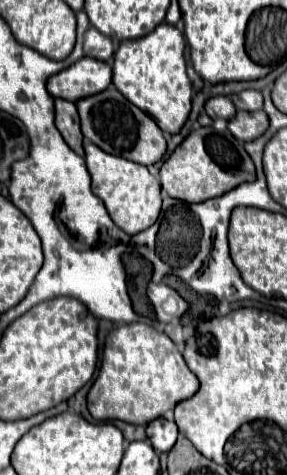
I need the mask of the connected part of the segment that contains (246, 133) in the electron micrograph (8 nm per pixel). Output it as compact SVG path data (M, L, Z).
M239 110L235 114L235 118L229 122L229 132L241 142L255 140L267 128L269 128L269 120L267 120L267 114L263 110L259 110L259 112L243 112L243 110Z

